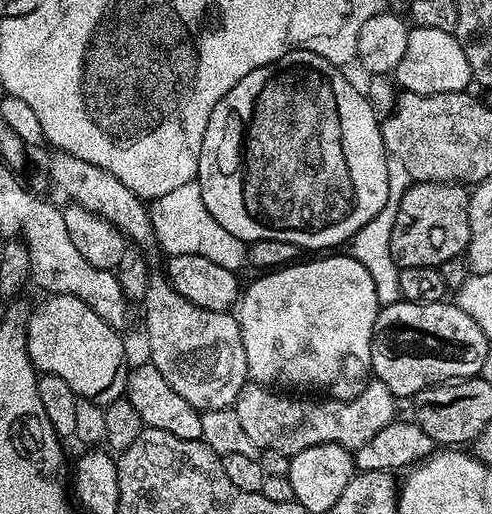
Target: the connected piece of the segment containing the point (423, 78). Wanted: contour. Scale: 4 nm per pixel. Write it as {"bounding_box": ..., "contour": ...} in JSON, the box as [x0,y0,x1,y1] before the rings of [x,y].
{"bounding_box":[392,26,472,95],"contour":[[[416,26],[410,27],[408,49],[404,49],[404,57],[400,57],[400,65],[396,65],[392,79],[402,91],[411,91],[417,95],[466,91],[472,83],[468,58],[455,32]]]}

